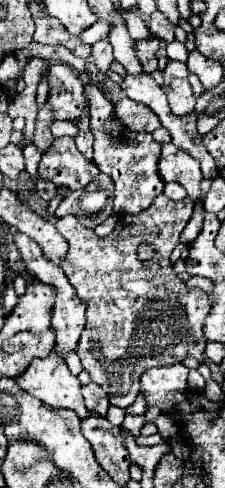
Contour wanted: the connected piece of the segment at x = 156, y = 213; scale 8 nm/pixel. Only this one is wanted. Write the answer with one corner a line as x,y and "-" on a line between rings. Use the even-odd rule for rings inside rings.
159,194
145,214
119,216
117,226
105,238
99,238
91,228
85,228
75,216
63,216
57,220
57,228
69,246
63,270
71,286
87,302
87,326
79,340
77,354
91,380
107,392
111,406
129,408
135,402
139,394
139,378
147,368
171,366
187,356
193,356
199,362
205,358
205,338
201,334
201,326
209,314
209,296
199,288
187,288
169,266
169,256
179,244
179,234
187,226
191,214
193,202
189,202
189,198
169,200
165,194
-
143,242
155,246
155,258
149,262
137,262
137,246

